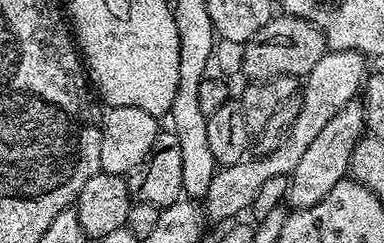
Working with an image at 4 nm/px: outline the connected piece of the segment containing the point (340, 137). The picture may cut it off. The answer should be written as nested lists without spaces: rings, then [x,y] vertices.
[[[361,101],[348,103],[335,115],[331,121],[311,141],[311,145],[303,153],[299,165],[295,165],[292,175],[289,176],[289,193],[287,203],[293,211],[302,211],[311,205],[319,205],[339,181],[350,174],[349,162],[355,153],[355,145],[366,134],[365,104]]]

